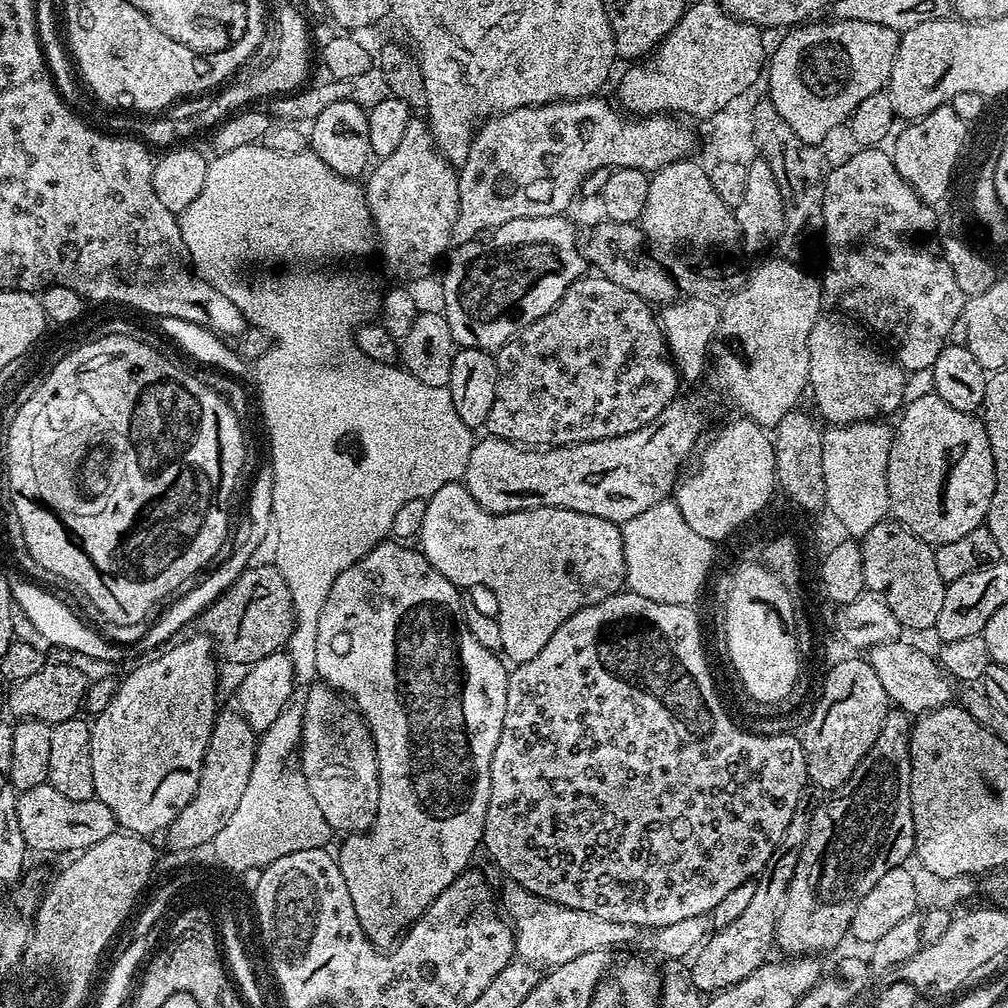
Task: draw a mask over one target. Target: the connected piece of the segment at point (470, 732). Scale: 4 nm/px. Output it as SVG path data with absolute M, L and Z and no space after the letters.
M388 538L378 543L365 554L354 566L342 570L338 578L334 578L334 586L330 586L330 594L326 594L326 602L322 606L322 618L318 618L318 646L316 647L316 675L329 688L349 697L360 709L361 716L371 729L376 742L376 765L380 771L380 793L378 794L378 810L371 828L366 832L354 832L343 837L344 845L338 851L342 878L346 878L346 890L350 890L350 899L354 902L354 910L358 914L366 938L375 948L391 949L399 941L402 933L409 928L458 878L461 872L469 867L468 859L481 847L486 822L486 806L490 802L490 762L494 758L494 750L498 746L498 738L502 734L502 718L506 718L506 690L508 689L509 669L504 668L505 661L497 653L486 650L464 621L464 600L461 589L451 584L445 576L438 574L434 566L425 558L423 552L404 542Z

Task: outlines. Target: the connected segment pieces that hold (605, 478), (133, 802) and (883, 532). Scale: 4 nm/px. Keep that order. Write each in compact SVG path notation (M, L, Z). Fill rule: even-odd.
M677 398L666 406L666 410L662 410L662 414L658 414L658 418L654 418L654 422L642 426L642 430L634 430L618 438L539 448L525 447L513 440L500 440L497 436L485 435L484 440L477 439L472 445L470 462L464 471L462 483L478 502L478 506L488 512L520 512L523 508L565 508L623 526L630 518L650 510L655 504L665 503L673 495L681 475L680 467L687 462L692 451L697 451L703 432L703 410L692 400Z
M195 635L181 644L165 647L161 656L138 665L124 681L121 679L110 706L91 721L95 799L110 806L117 825L125 832L145 838L151 837L151 832L163 833L198 790L206 746L218 711L218 657L207 636Z
M885 518L873 526L859 541L862 550L862 574L867 591L880 596L894 610L894 618L905 629L935 629L938 610L946 587L938 565L934 562L933 545L918 538L909 528L892 518Z

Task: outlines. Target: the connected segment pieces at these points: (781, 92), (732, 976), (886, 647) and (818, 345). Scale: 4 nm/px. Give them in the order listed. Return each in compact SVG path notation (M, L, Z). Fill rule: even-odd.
M835 18L829 19L829 24L818 24L820 22L808 22L803 26L797 26L791 30L785 31L784 36L780 40L780 45L776 49L771 49L770 59L766 64L766 84L768 80L767 99L770 100L777 110L778 114L785 119L789 124L791 130L797 134L798 138L803 142L812 145L823 145L823 140L839 126L840 123L847 121L853 110L860 105L862 98L870 98L870 94L881 91L887 85L888 79L892 77L892 67L896 61L896 55L900 49L901 33L890 30L890 26L874 26L874 22L846 22L845 20L837 20Z
M797 810L794 818L790 818L790 826L786 834L782 834L782 842L776 848L770 861L770 867L755 881L754 898L746 906L746 911L730 922L730 926L715 929L699 946L691 957L692 972L690 979L696 991L701 994L715 994L731 984L737 984L752 976L774 952L776 944L776 923L784 912L786 894L790 890L790 882L798 866L798 858L802 854L802 846L810 834L812 817L804 810Z
M903 639L891 640L867 649L866 659L874 674L878 674L878 679L882 681L882 690L886 690L889 701L902 712L923 714L935 708L943 708L953 699L953 681L933 657L932 661L922 649L904 643Z
M817 318L808 339L810 396L816 399L821 414L833 425L850 425L856 421L871 421L880 416L879 412L895 413L905 403L904 369L895 359L884 357L870 345L863 344L838 321L824 319Z

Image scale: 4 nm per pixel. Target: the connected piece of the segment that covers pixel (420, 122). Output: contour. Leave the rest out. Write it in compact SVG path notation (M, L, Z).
M414 118L408 123L398 150L377 159L367 180L364 198L372 217L374 240L378 248L380 244L385 266L394 275L412 276L450 248L460 177L457 169L436 151L432 133L423 119Z

